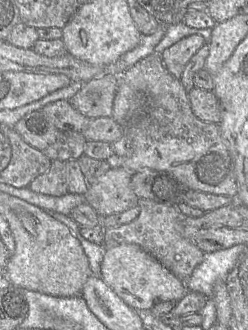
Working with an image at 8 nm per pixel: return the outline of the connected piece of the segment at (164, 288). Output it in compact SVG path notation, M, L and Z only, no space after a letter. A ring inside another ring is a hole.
M131 243L120 244L118 246L104 250L104 256L103 256L103 260L101 263L101 278L119 296L120 299L122 299L127 305L129 305L131 308L135 310L151 310L151 308L155 304L163 302L163 301L178 302L188 292L188 289L182 280L180 280L177 276L175 276L170 270L168 270L164 265L162 265L155 257L153 257L151 254L143 250L140 246L136 244L131 244Z

